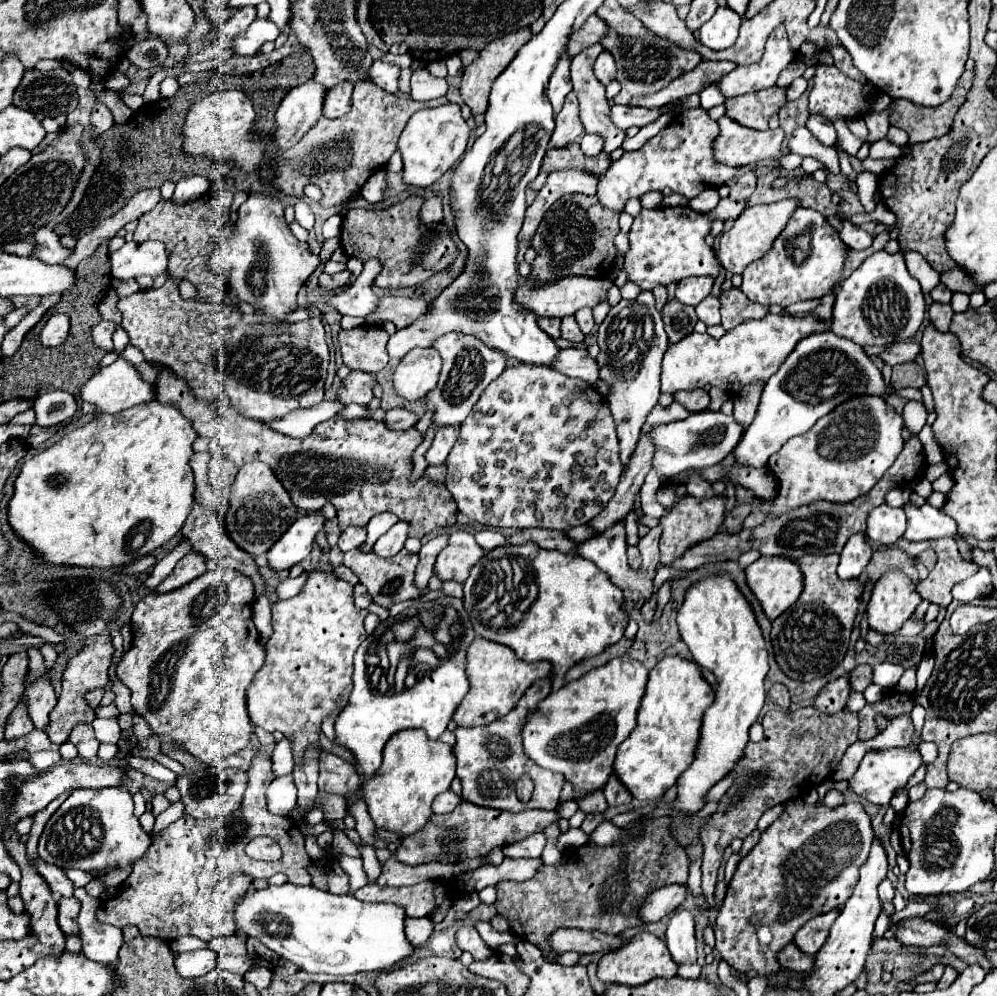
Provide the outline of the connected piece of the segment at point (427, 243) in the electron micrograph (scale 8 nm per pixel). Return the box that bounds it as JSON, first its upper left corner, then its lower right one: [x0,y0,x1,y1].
[340,195,458,289]

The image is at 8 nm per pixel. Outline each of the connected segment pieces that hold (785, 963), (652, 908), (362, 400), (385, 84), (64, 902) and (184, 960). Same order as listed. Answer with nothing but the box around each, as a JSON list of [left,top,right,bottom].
[[778,943,814,971],[640,883,688,923],[338,371,376,405],[368,61,400,91],[58,897,80,935],[176,947,216,977]]

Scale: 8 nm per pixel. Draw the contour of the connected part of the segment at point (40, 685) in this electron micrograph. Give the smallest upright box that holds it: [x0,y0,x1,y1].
[22,675,56,731]

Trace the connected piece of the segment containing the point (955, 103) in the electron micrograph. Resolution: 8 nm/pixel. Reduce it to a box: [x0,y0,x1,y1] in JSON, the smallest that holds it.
[890,58,975,143]

